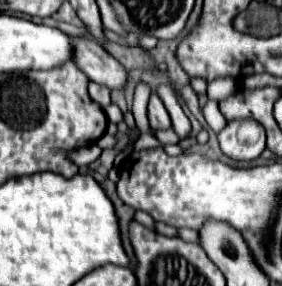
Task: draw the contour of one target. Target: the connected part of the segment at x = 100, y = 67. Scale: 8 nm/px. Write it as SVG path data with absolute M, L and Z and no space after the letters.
M72 38L76 52L76 66L96 84L110 90L126 90L128 70L108 54L100 44L86 38Z

